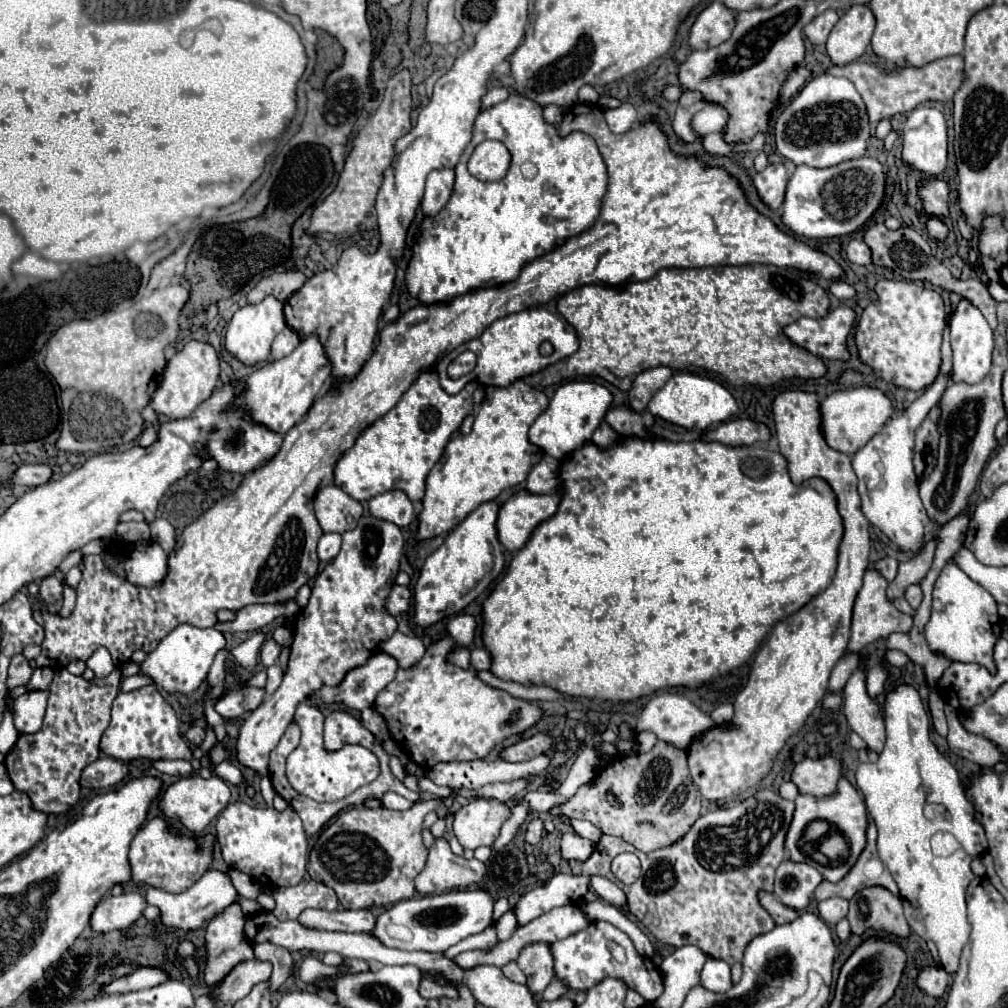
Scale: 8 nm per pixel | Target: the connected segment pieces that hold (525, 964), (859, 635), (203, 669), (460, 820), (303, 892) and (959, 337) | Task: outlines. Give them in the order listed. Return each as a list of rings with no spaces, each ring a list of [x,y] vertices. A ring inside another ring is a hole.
[[[533,943],[523,947],[517,965],[527,975],[527,989],[531,993],[541,993],[555,977],[549,943]]]
[[[869,565],[863,577],[863,587],[857,595],[855,607],[853,607],[853,627],[851,627],[851,641],[847,651],[861,651],[865,645],[883,639],[891,633],[909,633],[913,627],[913,617],[907,617],[905,613],[897,611],[889,601],[887,601],[887,579],[881,575],[881,571],[875,565]]]
[[[179,625],[177,629],[173,629],[159,645],[155,651],[151,651],[147,655],[147,659],[141,663],[141,673],[153,677],[155,685],[159,689],[165,689],[167,693],[191,693],[195,691],[201,681],[205,679],[217,651],[221,651],[225,647],[225,637],[219,629],[215,627],[193,627],[193,625]]]
[[[473,797],[467,805],[463,805],[453,815],[453,831],[463,849],[475,851],[477,847],[489,847],[497,835],[501,825],[511,817],[511,809],[507,803],[497,799]]]
[[[313,879],[301,881],[295,887],[277,887],[273,891],[273,897],[277,901],[273,913],[281,921],[297,919],[305,909],[335,911],[339,907],[339,901],[333,889]]]
[[[959,301],[951,323],[951,349],[953,349],[953,369],[951,369],[951,381],[953,383],[967,383],[975,385],[977,381],[983,381],[983,377],[991,369],[991,353],[993,353],[993,331],[981,311],[973,307],[969,301]]]

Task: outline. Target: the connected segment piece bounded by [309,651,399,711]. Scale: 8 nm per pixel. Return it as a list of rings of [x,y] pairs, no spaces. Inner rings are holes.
[[[379,651],[369,657],[365,665],[351,669],[335,687],[323,685],[321,689],[317,689],[309,697],[309,703],[315,707],[323,703],[343,703],[345,707],[357,711],[371,707],[377,693],[383,691],[389,681],[393,681],[397,667],[399,665],[391,655]]]

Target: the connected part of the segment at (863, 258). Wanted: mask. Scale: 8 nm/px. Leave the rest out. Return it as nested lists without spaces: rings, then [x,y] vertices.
[[[851,239],[845,247],[845,253],[847,253],[847,259],[855,265],[869,265],[871,263],[869,247],[859,239]]]

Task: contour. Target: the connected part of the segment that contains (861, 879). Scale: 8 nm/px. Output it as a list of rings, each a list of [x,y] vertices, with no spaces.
[[[871,823],[867,829],[867,847],[861,853],[859,861],[855,863],[855,867],[839,881],[839,883],[829,883],[829,881],[821,881],[821,885],[817,887],[817,901],[829,899],[829,897],[843,897],[843,899],[851,899],[855,893],[859,893],[861,889],[873,887],[873,885],[881,885],[885,889],[889,889],[895,897],[899,897],[899,889],[897,883],[893,881],[891,873],[887,869],[881,871],[879,877],[871,877],[867,873],[867,863],[871,857],[877,857],[877,829]]]

